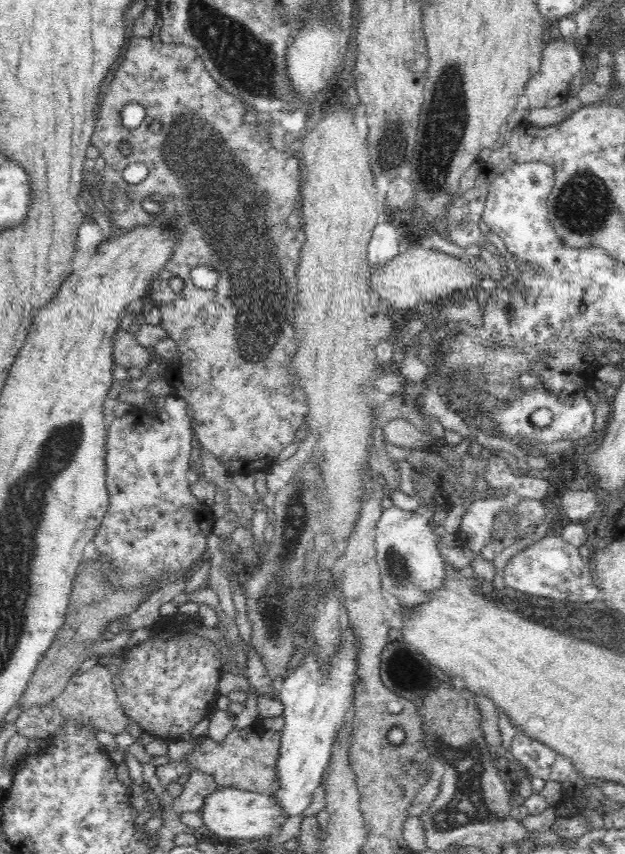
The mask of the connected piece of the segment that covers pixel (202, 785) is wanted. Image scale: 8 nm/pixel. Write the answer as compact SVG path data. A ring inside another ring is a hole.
M191 772L187 782L183 784L182 793L174 797L173 811L182 816L184 812L196 812L203 807L205 796L218 787L213 776L207 772Z

